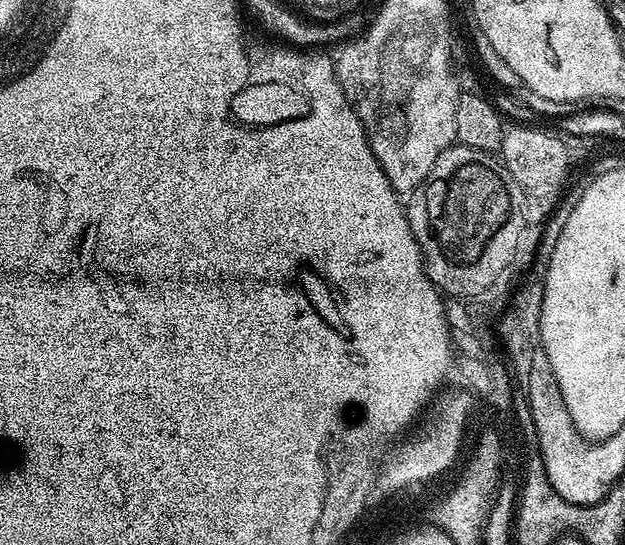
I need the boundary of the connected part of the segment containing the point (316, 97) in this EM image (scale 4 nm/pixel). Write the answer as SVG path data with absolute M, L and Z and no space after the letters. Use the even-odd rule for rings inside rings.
M252 35L247 37L244 54L246 77L241 84L238 84L238 89L231 93L228 104L230 107L233 106L234 100L238 100L238 96L246 92L246 88L262 88L262 84L278 84L278 88L286 88L286 92L298 92L298 96L302 96L302 112L298 112L299 116L286 116L286 122L297 122L300 117L307 116L311 108L319 104L320 98L331 86L337 85L338 75L334 69L334 60L326 57L322 53L325 51L322 50L303 50L301 47L266 40L257 40Z

